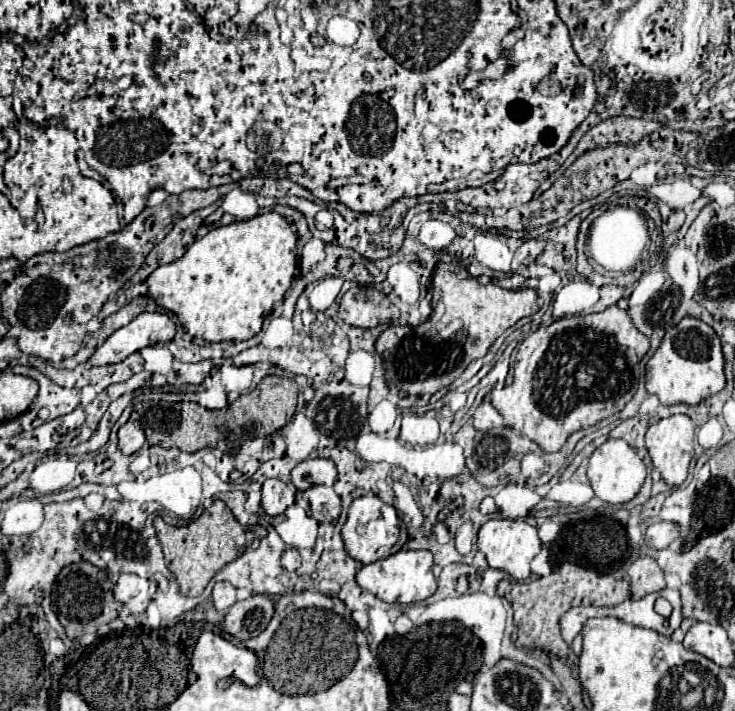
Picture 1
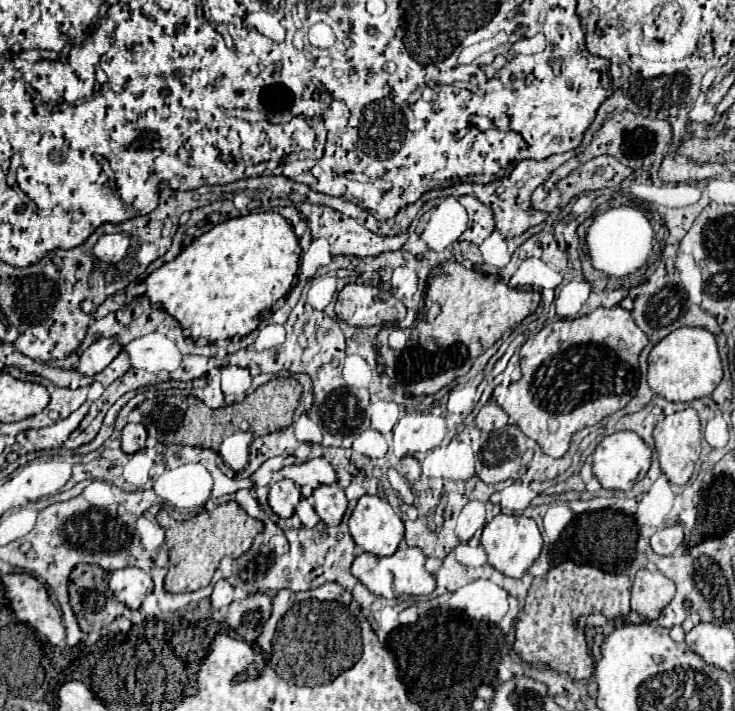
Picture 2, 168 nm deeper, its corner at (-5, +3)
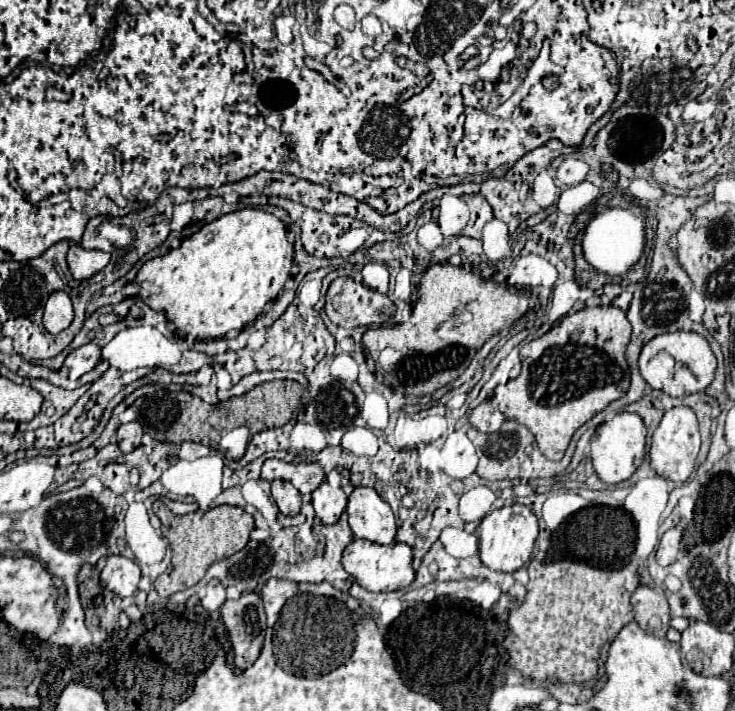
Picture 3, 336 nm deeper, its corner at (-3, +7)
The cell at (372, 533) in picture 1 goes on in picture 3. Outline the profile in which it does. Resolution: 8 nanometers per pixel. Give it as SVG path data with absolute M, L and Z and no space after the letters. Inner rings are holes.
M355 487L347 503L349 525L357 539L367 539L379 545L391 545L397 533L397 521L387 501L375 489Z

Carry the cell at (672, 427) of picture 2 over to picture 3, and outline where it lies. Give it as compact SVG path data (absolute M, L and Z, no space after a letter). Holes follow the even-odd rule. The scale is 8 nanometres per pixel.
M673 407L669 411L665 411L659 427L655 429L653 437L651 437L651 449L649 449L649 459L651 459L651 467L655 469L657 475L673 481L673 483L683 483L687 481L687 477L693 473L695 467L695 459L699 453L699 423L697 417L693 413L691 407Z

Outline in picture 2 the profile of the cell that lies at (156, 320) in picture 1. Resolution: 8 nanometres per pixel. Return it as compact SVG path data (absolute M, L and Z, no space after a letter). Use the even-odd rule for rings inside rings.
M113 337L99 339L87 351L83 351L83 355L77 361L77 371L81 375L95 375L103 371L117 357L119 351L121 351L121 345Z

